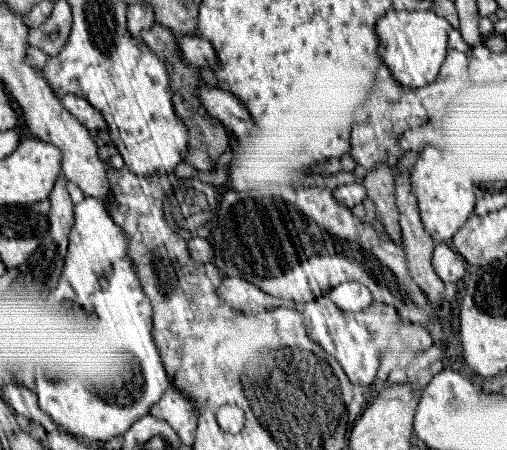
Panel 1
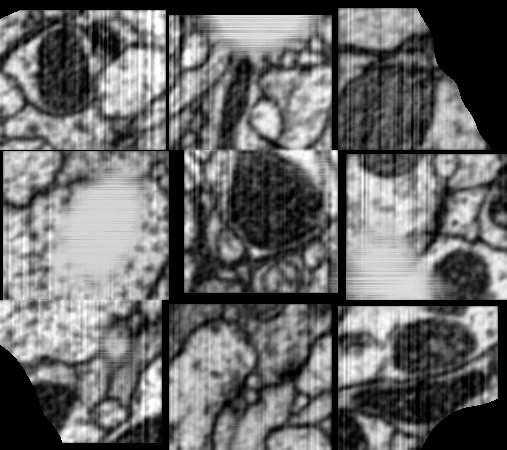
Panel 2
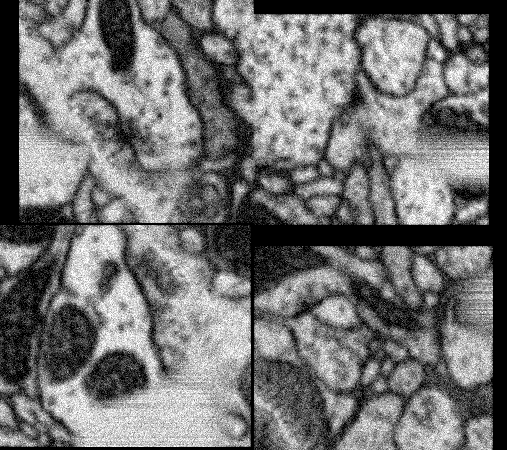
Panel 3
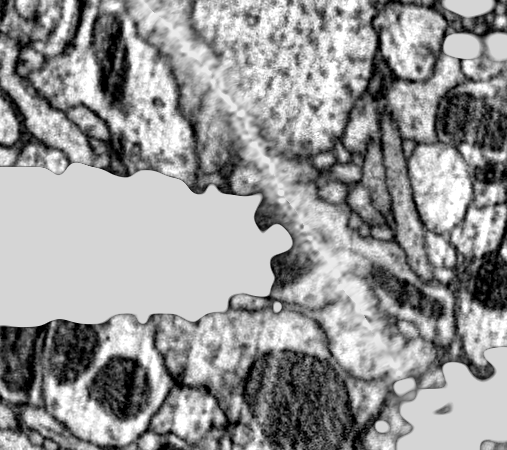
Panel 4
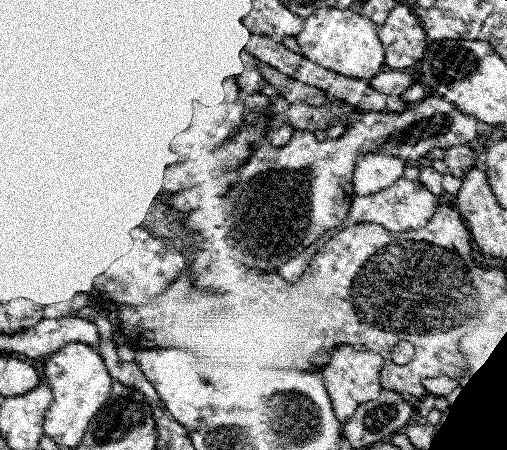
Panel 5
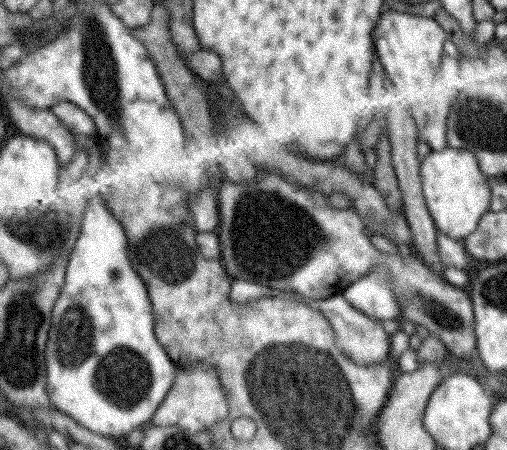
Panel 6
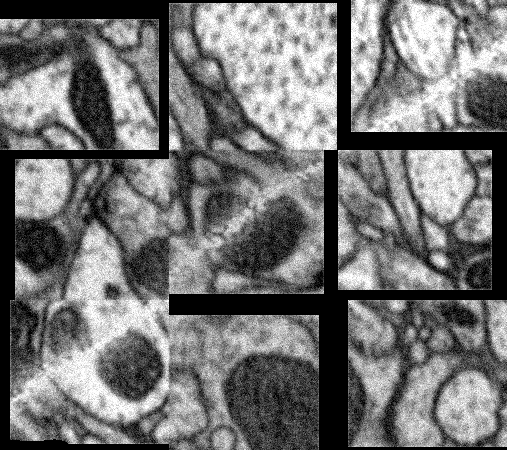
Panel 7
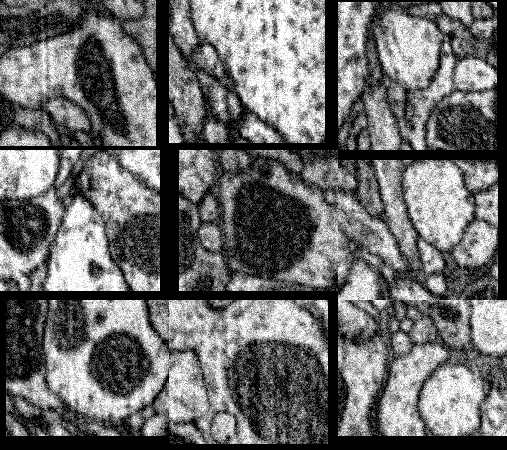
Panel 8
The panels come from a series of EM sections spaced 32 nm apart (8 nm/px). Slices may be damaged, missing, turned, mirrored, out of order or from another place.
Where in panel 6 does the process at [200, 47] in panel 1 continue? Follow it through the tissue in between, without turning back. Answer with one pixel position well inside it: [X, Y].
[206, 65]

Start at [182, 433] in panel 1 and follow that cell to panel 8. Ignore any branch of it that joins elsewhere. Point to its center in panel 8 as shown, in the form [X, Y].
[178, 397]

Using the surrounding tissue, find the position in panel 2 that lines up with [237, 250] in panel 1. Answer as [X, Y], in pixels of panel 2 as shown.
[297, 221]

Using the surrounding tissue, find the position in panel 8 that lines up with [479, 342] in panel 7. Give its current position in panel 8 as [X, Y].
[462, 336]

